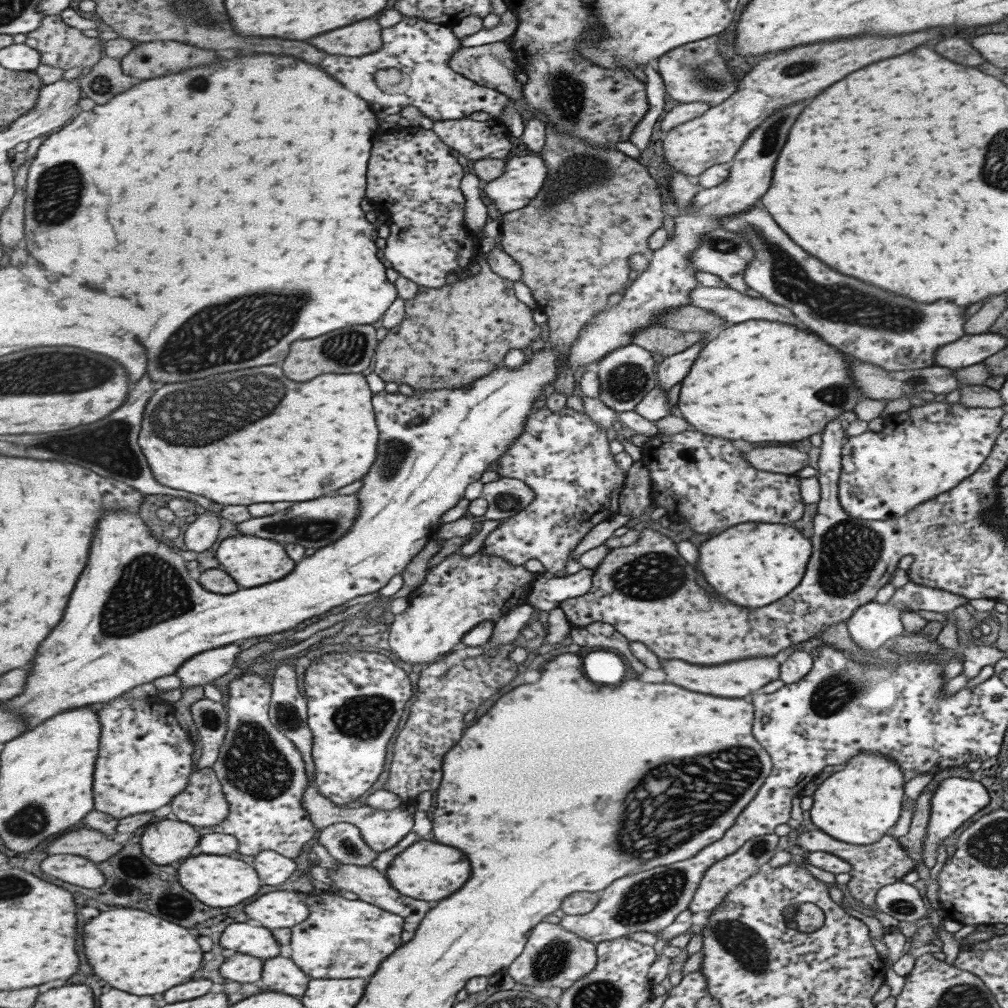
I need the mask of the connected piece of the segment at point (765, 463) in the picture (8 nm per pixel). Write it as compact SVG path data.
M753 448L743 454L743 458L757 470L768 470L777 474L793 474L800 468L807 466L807 453L797 452L795 448Z

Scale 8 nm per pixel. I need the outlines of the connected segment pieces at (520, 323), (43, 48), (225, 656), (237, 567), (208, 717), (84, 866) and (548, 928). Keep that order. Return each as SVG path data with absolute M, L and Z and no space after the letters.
M478 253L475 258L476 263L480 266L480 270L476 275L473 275L465 279L457 280L454 283L445 285L441 288L429 288L429 287L420 287L419 294L412 298L411 300L406 301L406 310L405 310L405 319L404 321L395 328L392 328L387 332L385 337L380 341L380 345L376 350L376 363L374 364L374 372L386 383L386 382L395 382L399 384L408 384L414 389L423 389L424 391L428 390L439 390L439 389L454 389L454 388L467 388L469 385L472 385L475 381L479 380L481 377L484 377L486 374L492 373L493 369L496 369L497 365L503 365L503 358L507 356L509 350L513 348L520 349L527 348L533 340L541 338L541 326L533 322L533 311L525 302L517 300L515 296L515 288L513 288L513 281L503 278L500 274L497 274L496 271L492 269L490 262L488 261L488 254Z
M59 14L46 16L36 31L26 34L24 43L41 51L42 64L48 64L63 71L77 66L94 67L101 60L104 47L103 42L99 42L98 38L87 37L81 30L65 24Z
M238 641L221 648L208 650L185 662L176 673L183 682L181 690L195 686L203 687L225 676L227 672L231 672L230 668L235 666L239 652L248 643Z
M251 536L227 538L216 554L221 562L220 567L227 570L242 589L268 585L275 580L280 581L281 578L291 574L298 563L292 559L288 551L285 552L285 548L279 542L271 542L265 538L251 538Z
M202 698L190 704L189 711L202 745L197 768L213 767L220 757L225 735L229 732L228 709L221 702Z
M71 854L49 856L43 862L43 872L63 882L83 886L83 888L101 888L105 884L105 876L97 868L96 862L88 858L71 856Z
M546 920L540 922L532 930L532 937L523 953L509 967L510 975L521 984L527 986L558 986L568 990L577 981L585 978L596 968L596 945L577 934L565 930L560 923L552 924Z

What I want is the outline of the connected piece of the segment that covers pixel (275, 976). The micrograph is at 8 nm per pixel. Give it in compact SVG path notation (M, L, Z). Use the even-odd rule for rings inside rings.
M291 957L264 960L262 980L271 991L302 997L311 982L307 974Z

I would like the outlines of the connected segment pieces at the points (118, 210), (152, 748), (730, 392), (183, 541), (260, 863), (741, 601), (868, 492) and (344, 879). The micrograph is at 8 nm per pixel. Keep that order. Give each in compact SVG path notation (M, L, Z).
M273 54L223 58L221 62L213 62L213 66L199 66L193 70L183 70L181 74L143 80L130 90L131 92L118 94L107 104L82 111L40 145L26 180L29 200L26 202L27 250L43 264L55 258L81 258L81 268L77 270L85 270L89 266L107 266L107 272L119 276L117 284L113 284L117 286L115 292L119 290L123 298L129 298L129 302L139 302L141 312L147 310L147 318L139 318L141 314L129 310L129 314L121 318L121 322L117 322L117 330L120 329L123 334L129 332L137 338L137 342L141 342L141 346L147 348L149 358L153 358L149 360L149 374L153 376L153 380L159 380L162 384L185 382L241 368L277 364L287 358L295 340L319 338L347 326L375 324L385 317L400 296L396 284L387 278L387 268L381 263L384 259L379 258L382 254L379 254L379 248L375 244L377 228L365 218L365 210L361 208L367 190L367 164L372 157L371 150L375 141L373 138L375 132L380 130L377 122L379 116L371 112L369 104L361 96L349 92L341 82L337 82L315 64L309 64L295 56Z
M125 696L105 703L100 709L101 740L100 756L96 764L94 790L97 790L97 810L107 812L113 818L121 819L131 814L153 812L167 804L173 798L188 789L189 779L194 773L193 746L187 732L179 726L172 704L161 696L143 699L129 699Z
M751 319L744 320L737 324L727 324L719 333L714 332L709 342L703 346L703 350L699 352L699 356L695 358L691 370L687 372L687 376L681 380L681 390L679 390L678 400L675 408L681 412L681 416L699 432L709 434L709 436L719 436L719 438L727 438L727 440L743 440L743 442L789 442L789 440L803 440L809 438L811 434L817 434L823 430L823 426L827 422L831 422L833 418L837 418L843 412L853 410L853 407L860 400L860 392L854 385L854 380L849 378L850 370L847 370L848 362L843 358L843 354L839 354L835 348L831 348L829 344L825 344L823 340L819 340L815 334L797 330L793 326L787 324L779 324L777 321Z
M205 511L198 514L181 533L178 546L193 552L205 552L215 544L219 530L221 530L221 516L212 511Z
M274 850L255 855L253 865L262 882L271 886L287 882L297 870L297 864L291 858Z
M745 522L711 536L707 542L701 542L697 552L699 572L719 596L737 606L759 608L779 600L799 584L811 546L809 540L803 538L794 527Z
M938 398L933 402L925 403L921 406L911 405L906 411L899 414L889 415L884 419L883 432L869 432L868 430L858 434L857 436L846 437L840 453L840 471L838 476L838 503L841 508L853 519L863 519L866 521L888 521L889 519L899 518L914 506L920 505L922 502L931 500L938 494L944 493L946 490L958 485L964 478L973 474L977 467L990 454L991 448L997 435L1002 431L999 427L1002 410L997 408L965 408L959 403L947 403L942 398Z
M340 862L338 867L328 869L328 877L333 882L332 886L337 888L338 891L354 892L359 899L365 902L373 903L375 906L380 906L383 910L388 910L393 914L401 915L405 919L402 932L402 938L405 943L415 938L420 924L435 904L434 902L411 898L409 895L403 894L392 885L392 881L386 873L373 868L371 865L359 866Z

